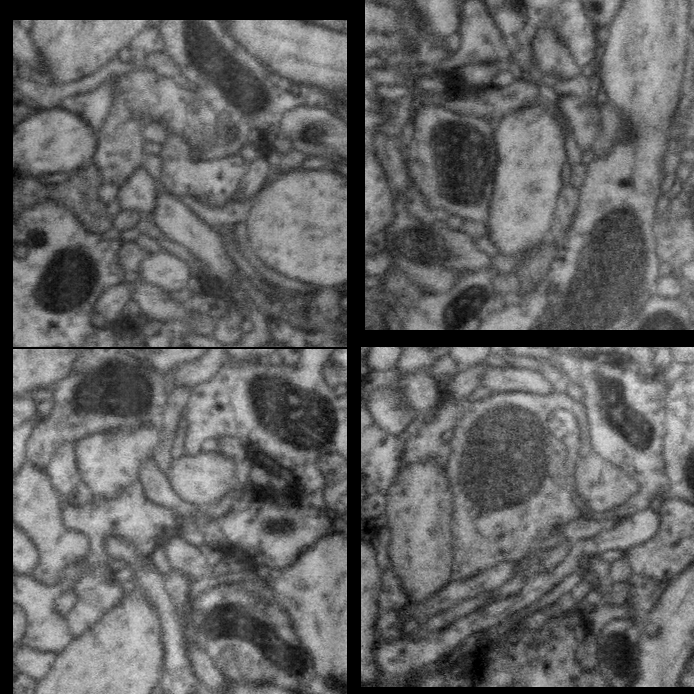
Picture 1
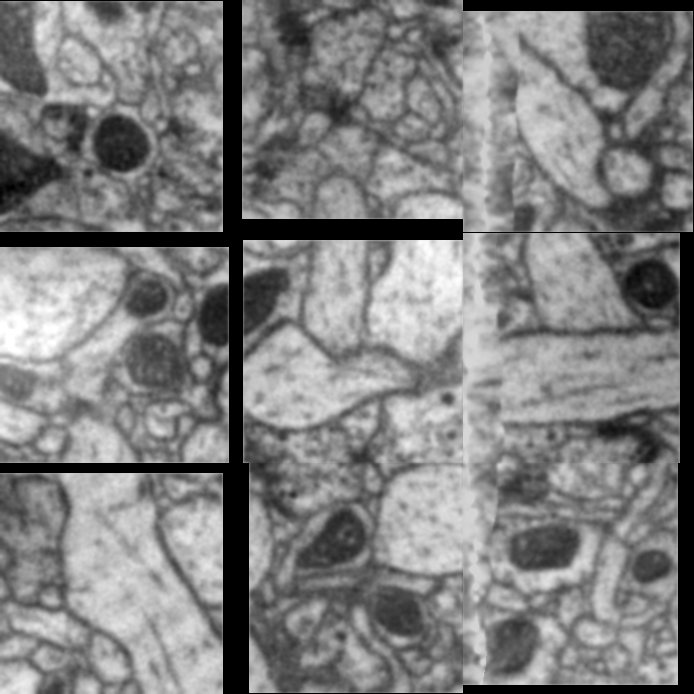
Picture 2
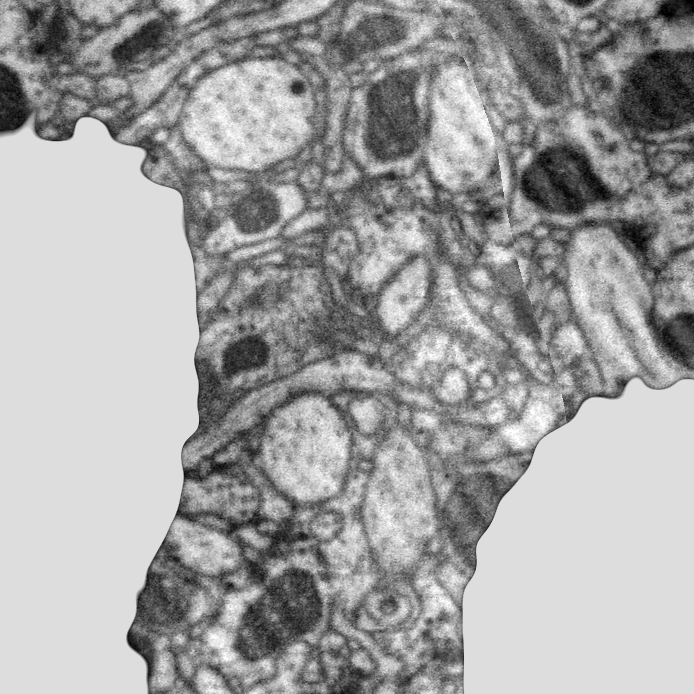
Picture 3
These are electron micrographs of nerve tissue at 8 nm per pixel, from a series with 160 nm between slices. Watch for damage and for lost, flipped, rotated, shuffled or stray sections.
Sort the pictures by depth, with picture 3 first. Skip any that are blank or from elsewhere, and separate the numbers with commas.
3, 1, 2

